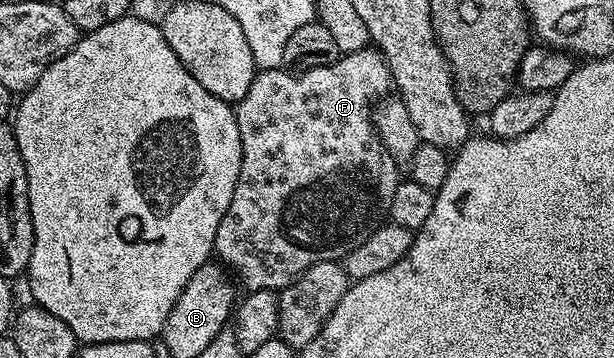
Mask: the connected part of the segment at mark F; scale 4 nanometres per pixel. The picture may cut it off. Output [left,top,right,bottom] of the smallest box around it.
[214,46,400,292]

